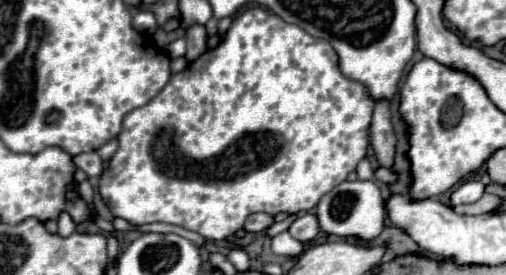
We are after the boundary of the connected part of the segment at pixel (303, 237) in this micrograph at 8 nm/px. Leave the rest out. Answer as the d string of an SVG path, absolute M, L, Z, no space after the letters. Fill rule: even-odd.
M308 212L308 214L298 216L298 218L296 218L296 220L290 224L288 232L290 232L290 234L296 238L296 240L300 240L302 244L306 244L306 242L310 242L310 240L314 240L314 238L318 236L320 226L318 226L316 216Z

